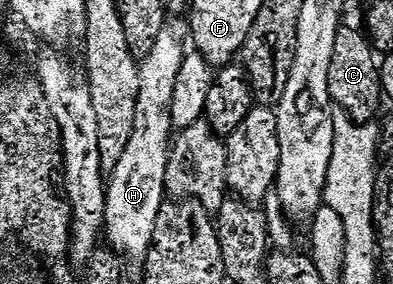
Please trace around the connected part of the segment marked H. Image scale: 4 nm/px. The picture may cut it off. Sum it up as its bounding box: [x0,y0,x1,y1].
[106,21,190,261]

